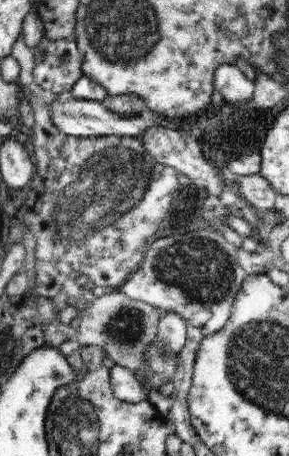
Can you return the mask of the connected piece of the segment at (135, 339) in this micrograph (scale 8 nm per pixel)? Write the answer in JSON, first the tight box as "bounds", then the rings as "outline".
{"bounds":[76,290,164,391],"outline":[[[114,290],[110,294],[96,297],[86,307],[78,311],[77,317],[80,318],[80,325],[76,329],[76,340],[81,346],[102,347],[104,352],[110,354],[110,360],[134,372],[146,391],[150,391],[151,387],[147,387],[147,383],[143,381],[144,356],[142,356],[142,349],[146,349],[148,343],[157,338],[157,325],[163,313],[164,311],[160,311],[152,305],[135,301],[128,298],[123,292]]]}

